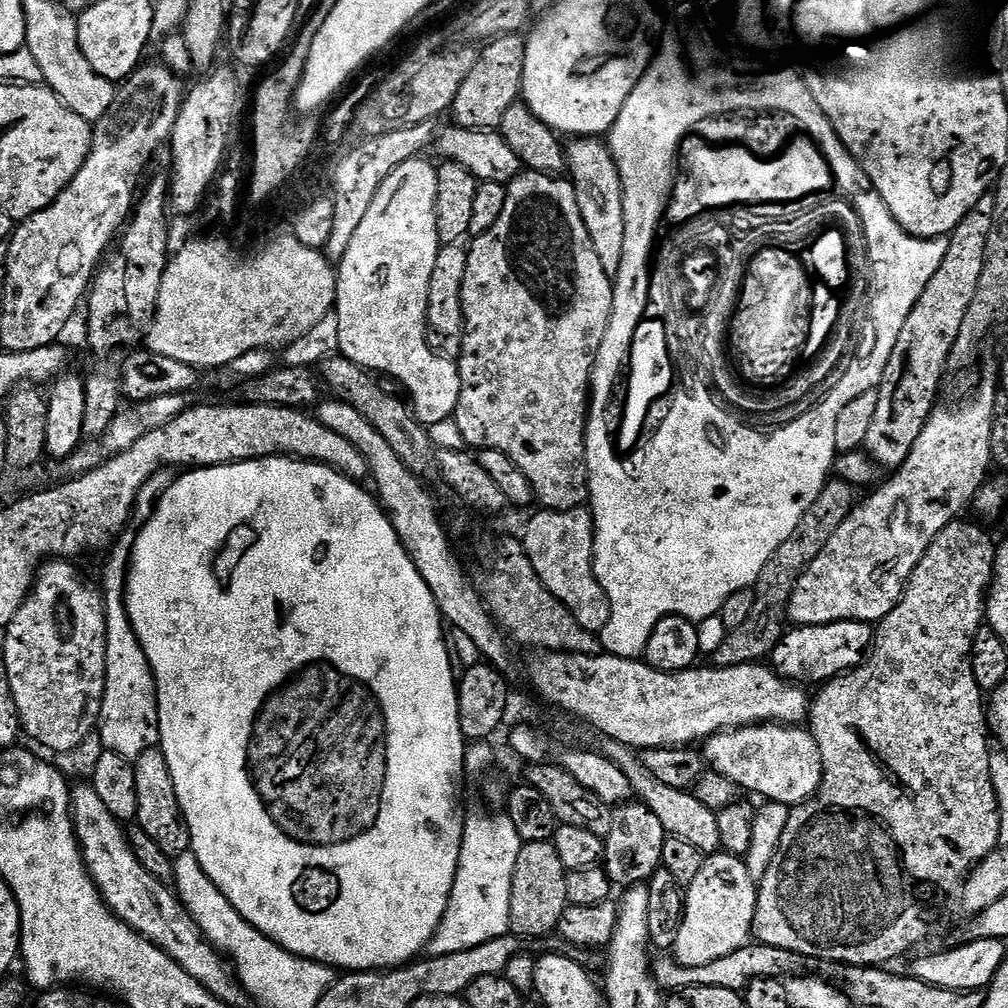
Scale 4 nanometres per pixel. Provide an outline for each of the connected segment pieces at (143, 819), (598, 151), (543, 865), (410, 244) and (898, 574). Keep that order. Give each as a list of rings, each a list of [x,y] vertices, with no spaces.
[[[157,746],[146,750],[133,763],[134,782],[138,786],[138,810],[135,823],[150,839],[154,841],[162,854],[170,857],[178,857],[183,852],[189,851],[192,839],[188,833],[188,824],[178,802],[178,794],[174,790],[174,778],[170,778],[170,766],[166,766],[166,758],[162,750]]]
[[[576,138],[569,144],[572,145],[563,149],[566,176],[571,183],[573,194],[576,195],[576,205],[586,226],[586,234],[594,246],[594,254],[598,254],[602,270],[612,278],[615,277],[621,262],[625,229],[620,176],[616,173],[607,147],[599,139]]]
[[[551,840],[521,843],[518,862],[514,865],[514,882],[510,886],[511,935],[517,938],[548,936],[559,929],[562,914],[569,905],[566,892],[568,874]]]
[[[424,158],[407,160],[398,170],[382,182],[382,186],[374,194],[370,202],[370,208],[366,210],[366,218],[354,230],[354,238],[350,238],[350,246],[346,246],[346,254],[338,262],[336,274],[336,300],[334,303],[334,315],[338,322],[338,342],[340,343],[339,355],[345,356],[350,362],[368,369],[373,374],[381,372],[384,376],[389,376],[392,380],[397,380],[406,391],[412,395],[410,408],[417,420],[425,426],[431,426],[434,422],[453,419],[456,407],[458,406],[458,394],[460,393],[460,369],[449,357],[437,356],[428,345],[428,324],[427,324],[427,304],[429,276],[434,268],[434,258],[438,258],[441,250],[441,242],[437,238],[436,226],[436,168],[428,165]]]
[[[988,364],[984,368],[984,381],[973,390],[972,396],[966,397],[953,408],[941,407],[933,411],[903,466],[895,469],[889,475],[892,477],[884,485],[881,483],[869,500],[861,499],[853,507],[846,522],[842,522],[830,542],[826,542],[822,554],[818,554],[818,558],[814,558],[800,575],[788,600],[787,619],[793,625],[833,624],[839,620],[879,622],[886,618],[886,614],[890,614],[890,610],[894,610],[894,606],[898,606],[898,602],[904,598],[904,587],[926,550],[947,524],[961,519],[960,511],[973,503],[980,488],[989,479],[988,468],[993,467],[990,434],[992,419],[996,413],[996,384],[998,385],[997,365]]]

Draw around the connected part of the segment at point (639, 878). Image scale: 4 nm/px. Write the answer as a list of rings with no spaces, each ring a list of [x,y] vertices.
[[[629,802],[612,808],[610,834],[604,837],[604,858],[602,868],[613,885],[621,884],[621,889],[635,888],[638,884],[648,884],[662,865],[662,846],[666,833],[662,822],[658,822],[654,810],[639,802]]]

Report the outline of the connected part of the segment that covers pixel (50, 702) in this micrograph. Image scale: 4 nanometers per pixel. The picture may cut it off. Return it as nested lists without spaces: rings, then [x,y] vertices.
[[[49,560],[41,567],[27,600],[14,614],[4,636],[4,664],[8,689],[20,718],[23,735],[37,740],[52,752],[72,752],[88,735],[93,735],[100,719],[100,703],[106,682],[106,622],[104,598],[80,581],[75,563]]]

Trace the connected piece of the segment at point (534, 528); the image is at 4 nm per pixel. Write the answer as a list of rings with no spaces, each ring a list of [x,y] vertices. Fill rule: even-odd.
[[[587,507],[571,508],[565,512],[537,511],[537,516],[524,528],[522,543],[530,566],[542,578],[546,590],[574,614],[578,626],[587,632],[599,633],[610,618],[610,602],[594,574],[594,530],[592,514]]]

